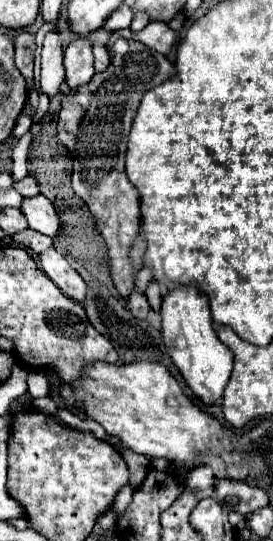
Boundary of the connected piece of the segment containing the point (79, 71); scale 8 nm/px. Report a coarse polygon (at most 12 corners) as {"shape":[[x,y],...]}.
{"shape":[[76,37],[64,51],[66,85],[76,89],[94,75],[90,41]]}

